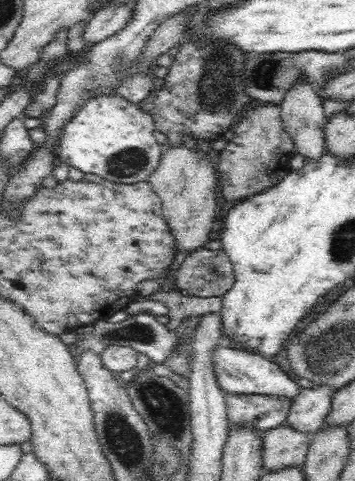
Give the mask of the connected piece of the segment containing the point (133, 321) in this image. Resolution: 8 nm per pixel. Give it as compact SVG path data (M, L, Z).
M150 312L129 315L121 322L111 323L107 320L99 320L91 322L90 325L94 326L94 331L81 334L82 341L79 344L71 344L76 345L78 350L83 352L91 352L93 350L96 354L101 355L107 346L125 346L147 355L152 364L161 364L163 358L171 357L180 346L179 335L175 333L175 329L167 331L165 327L166 321L152 315Z

